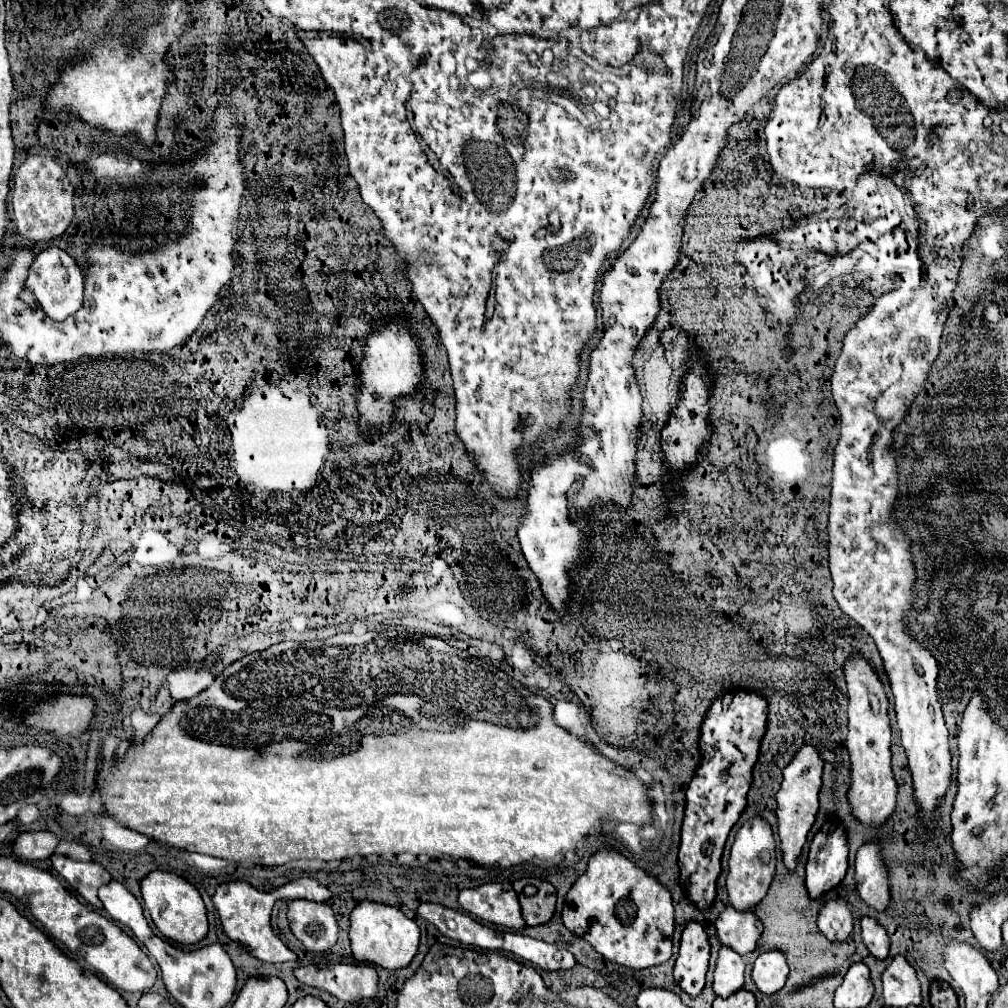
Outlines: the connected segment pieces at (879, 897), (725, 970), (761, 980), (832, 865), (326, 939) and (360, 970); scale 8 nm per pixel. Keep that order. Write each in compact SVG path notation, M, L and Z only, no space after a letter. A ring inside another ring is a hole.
M873 843L863 845L855 857L855 885L859 897L875 911L885 911L889 905L887 867L881 863L879 849Z
M721 947L717 957L717 967L713 973L713 991L719 997L729 997L743 987L743 957L729 947Z
M781 951L761 953L755 959L753 971L751 971L755 985L763 995L777 993L785 985L787 975L789 975L789 967L787 967L787 959Z
M831 819L813 839L807 859L807 891L811 899L819 899L827 891L835 889L847 873L847 837L841 823Z
M295 899L287 911L291 933L309 949L325 951L337 941L337 921L327 903Z
M329 965L297 967L295 977L311 987L325 989L341 1001L371 999L377 995L377 971L371 965Z

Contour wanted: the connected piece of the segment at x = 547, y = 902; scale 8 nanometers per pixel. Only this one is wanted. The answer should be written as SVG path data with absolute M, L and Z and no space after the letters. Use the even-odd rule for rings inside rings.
M521 879L521 881L513 883L513 889L519 895L521 913L523 913L523 919L527 921L527 925L531 925L531 927L541 925L553 917L557 897L555 897L555 887L551 883L539 881L539 879ZM525 885L535 885L537 893L531 897L523 895Z

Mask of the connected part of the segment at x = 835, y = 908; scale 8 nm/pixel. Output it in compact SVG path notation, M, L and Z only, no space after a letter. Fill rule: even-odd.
M841 899L827 901L819 913L817 925L829 941L845 941L853 931L853 917L847 903Z

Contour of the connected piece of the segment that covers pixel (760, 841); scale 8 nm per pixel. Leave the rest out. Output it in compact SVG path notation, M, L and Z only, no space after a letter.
M761 817L749 819L739 831L731 845L729 855L729 875L727 875L727 893L729 903L737 911L753 911L753 907L767 895L769 883L775 873L775 839L769 823Z

